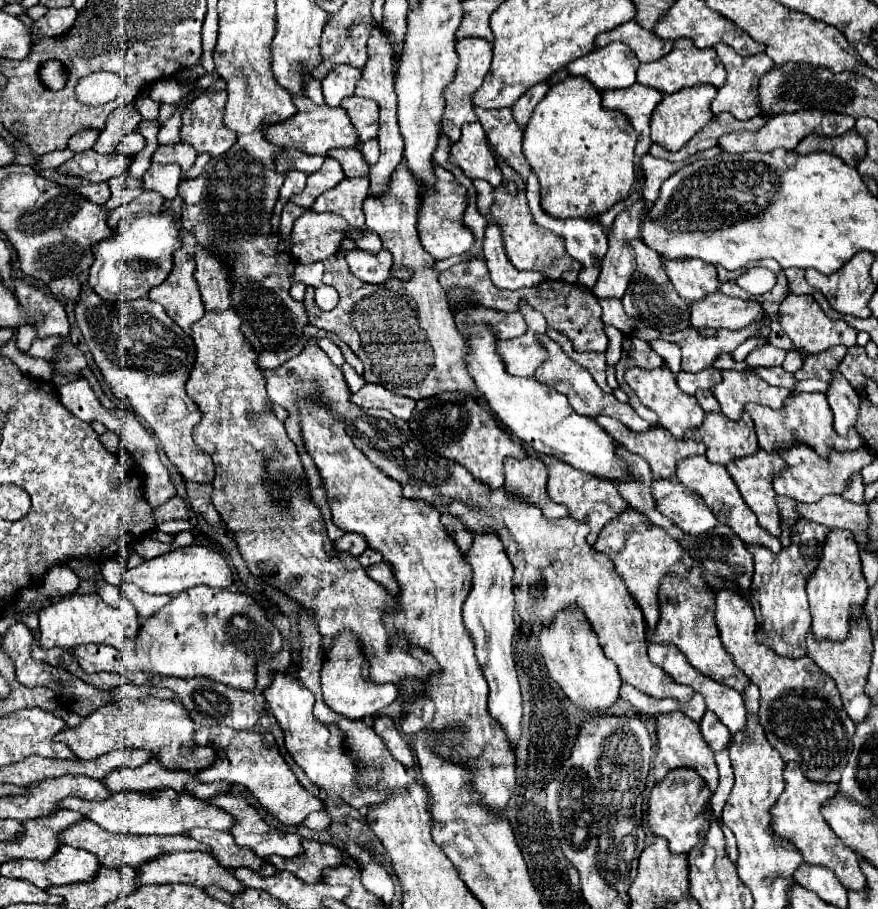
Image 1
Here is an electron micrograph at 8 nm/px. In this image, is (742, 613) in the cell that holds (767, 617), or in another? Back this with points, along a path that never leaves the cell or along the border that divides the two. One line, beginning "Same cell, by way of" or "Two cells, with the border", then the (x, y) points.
Two cells, with the border (747, 598), (752, 605), (757, 620), (755, 637), (761, 643), (767, 644), (780, 656), (802, 658), (802, 656), (807, 655)

